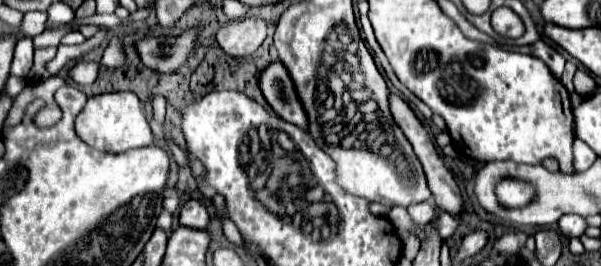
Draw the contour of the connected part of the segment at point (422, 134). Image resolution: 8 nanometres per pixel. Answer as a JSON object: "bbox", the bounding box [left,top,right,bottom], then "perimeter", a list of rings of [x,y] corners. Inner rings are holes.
{"bbox":[388,94,462,218],"perimeter":[[[390,94],[388,102],[390,102],[390,112],[392,112],[394,122],[402,128],[404,136],[406,136],[408,142],[412,144],[414,154],[418,156],[418,160],[420,160],[420,164],[422,164],[422,168],[424,168],[428,188],[430,188],[430,192],[432,192],[432,196],[434,196],[434,204],[436,204],[440,210],[444,210],[444,212],[452,212],[454,218],[458,218],[458,214],[460,214],[460,210],[462,210],[462,196],[460,196],[460,190],[458,190],[458,186],[456,186],[452,174],[448,172],[448,168],[444,166],[442,158],[438,156],[438,150],[434,148],[434,144],[432,144],[432,140],[430,140],[426,128],[422,126],[422,122],[416,118],[416,114],[410,110],[410,106],[408,106],[400,96]]]}

